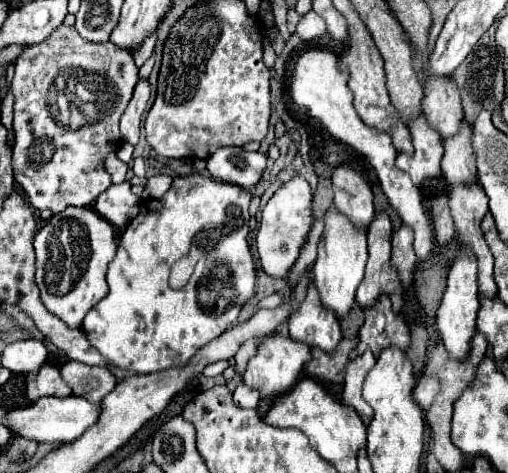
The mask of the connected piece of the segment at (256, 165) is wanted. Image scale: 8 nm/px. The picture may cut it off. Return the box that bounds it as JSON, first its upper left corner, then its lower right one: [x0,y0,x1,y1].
[208,147,268,187]

